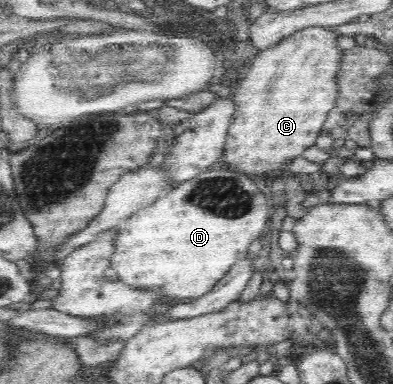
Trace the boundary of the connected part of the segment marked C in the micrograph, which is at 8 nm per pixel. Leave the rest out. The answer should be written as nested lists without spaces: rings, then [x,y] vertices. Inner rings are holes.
[[[309,26],[286,36],[279,44],[260,51],[251,58],[245,67],[245,75],[234,91],[236,110],[228,128],[226,150],[221,158],[222,162],[228,164],[228,169],[261,180],[272,169],[292,162],[293,158],[302,156],[306,148],[314,146],[340,90],[336,83],[343,54],[338,47],[340,36],[334,31],[334,27]]]

